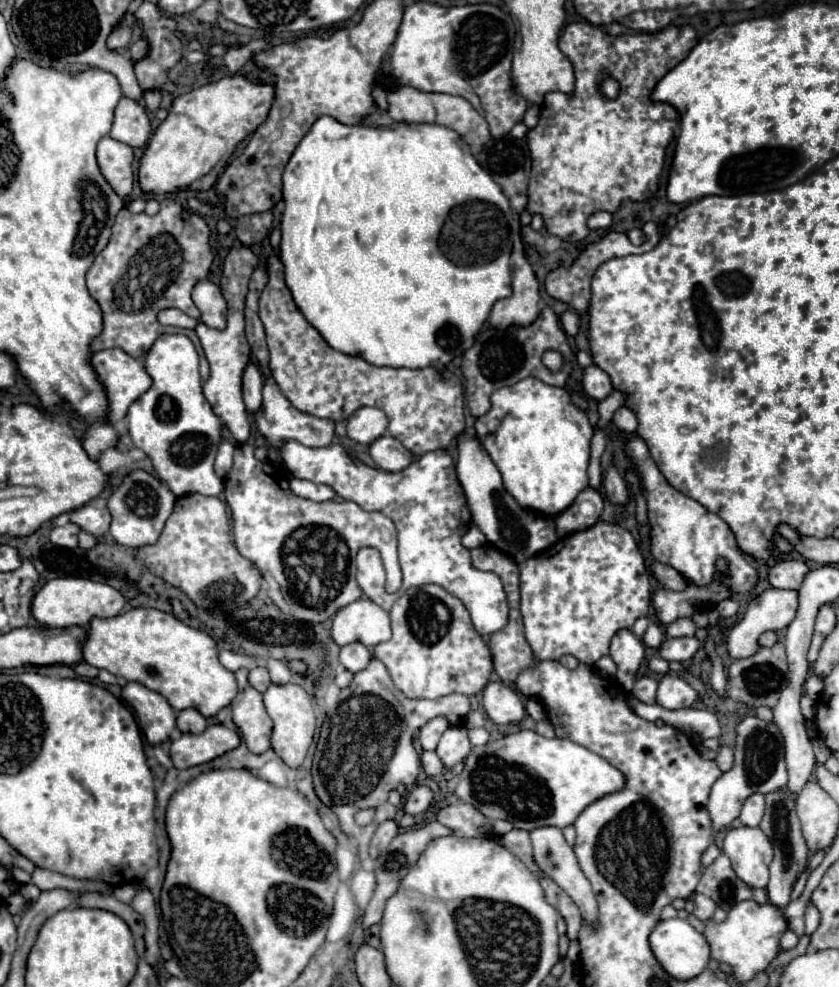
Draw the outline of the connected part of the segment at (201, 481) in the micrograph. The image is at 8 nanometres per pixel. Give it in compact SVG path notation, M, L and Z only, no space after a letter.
M161 335L153 347L143 357L145 371L153 379L151 387L131 403L127 413L127 431L133 439L133 445L143 449L151 461L159 477L169 485L169 489L181 497L187 493L201 493L201 495L219 495L223 491L223 481L213 473L213 461L217 455L217 445L221 439L221 421L211 411L211 405L201 393L201 375L199 375L199 355L195 345L185 335Z

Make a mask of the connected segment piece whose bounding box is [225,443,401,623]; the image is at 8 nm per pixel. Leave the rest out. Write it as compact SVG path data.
M241 443L235 447L235 463L229 475L225 477L225 499L231 509L233 517L233 539L243 557L259 567L267 585L269 597L273 603L293 615L295 619L321 623L333 617L345 605L357 601L361 597L361 589L355 583L355 553L359 547L375 547L381 551L383 567L387 571L387 585L389 593L399 591L401 587L401 567L397 559L397 529L393 521L383 513L369 513L359 509L351 501L325 501L315 503L311 499L297 497L285 477L269 461L259 461L255 457L255 447L249 443Z

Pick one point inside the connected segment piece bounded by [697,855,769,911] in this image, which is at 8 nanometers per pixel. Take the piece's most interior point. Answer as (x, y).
(718, 882)

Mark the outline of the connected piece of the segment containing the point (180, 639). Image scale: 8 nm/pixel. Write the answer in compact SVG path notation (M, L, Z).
M135 607L111 619L91 619L83 659L97 669L161 693L177 711L191 707L211 717L237 695L235 675L221 667L215 641L207 633L187 627L171 613L159 609Z

